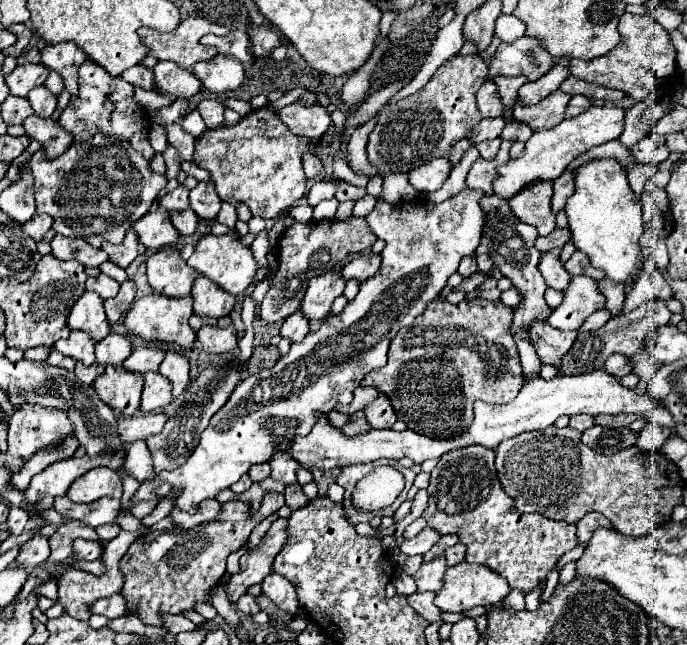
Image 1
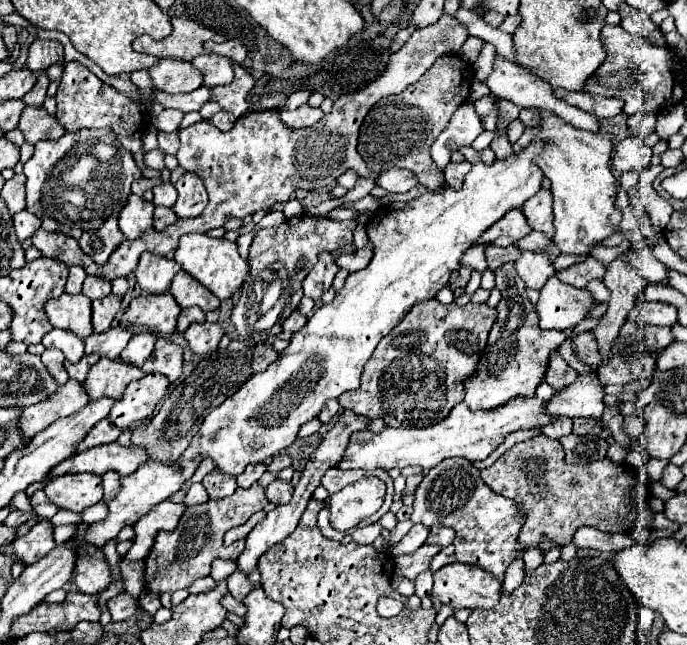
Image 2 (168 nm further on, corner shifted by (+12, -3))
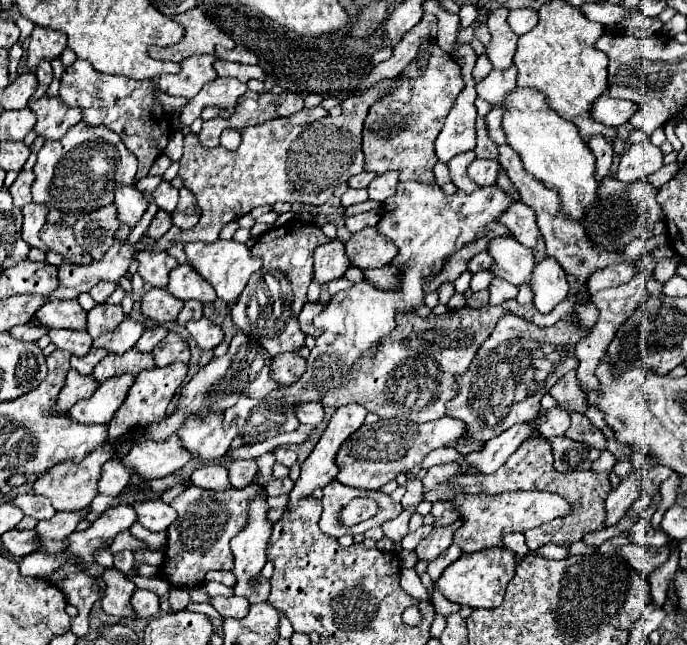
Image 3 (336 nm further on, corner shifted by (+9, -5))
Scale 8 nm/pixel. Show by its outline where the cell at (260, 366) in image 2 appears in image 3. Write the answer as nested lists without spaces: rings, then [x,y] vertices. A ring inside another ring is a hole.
[[[285,352],[279,354],[271,360],[271,378],[279,384],[279,386],[287,386],[293,384],[305,370],[305,360],[299,354],[293,352]]]

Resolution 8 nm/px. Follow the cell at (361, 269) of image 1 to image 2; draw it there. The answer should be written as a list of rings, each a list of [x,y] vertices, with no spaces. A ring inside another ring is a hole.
[[[368,242],[364,248],[354,248],[350,252],[344,252],[336,258],[336,264],[338,268],[344,268],[348,272],[356,272],[356,270],[362,270],[366,268],[368,260],[372,260],[372,244]]]

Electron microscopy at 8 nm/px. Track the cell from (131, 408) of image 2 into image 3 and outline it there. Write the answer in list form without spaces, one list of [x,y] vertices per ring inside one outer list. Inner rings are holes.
[[[173,362],[171,366],[165,366],[165,368],[143,370],[143,374],[137,374],[133,386],[127,392],[125,402],[121,404],[121,408],[115,412],[115,416],[109,422],[109,438],[117,440],[119,436],[131,432],[137,426],[147,426],[147,424],[163,420],[165,408],[171,402],[175,390],[181,386],[185,376],[187,376],[187,364],[181,364],[181,362]]]

